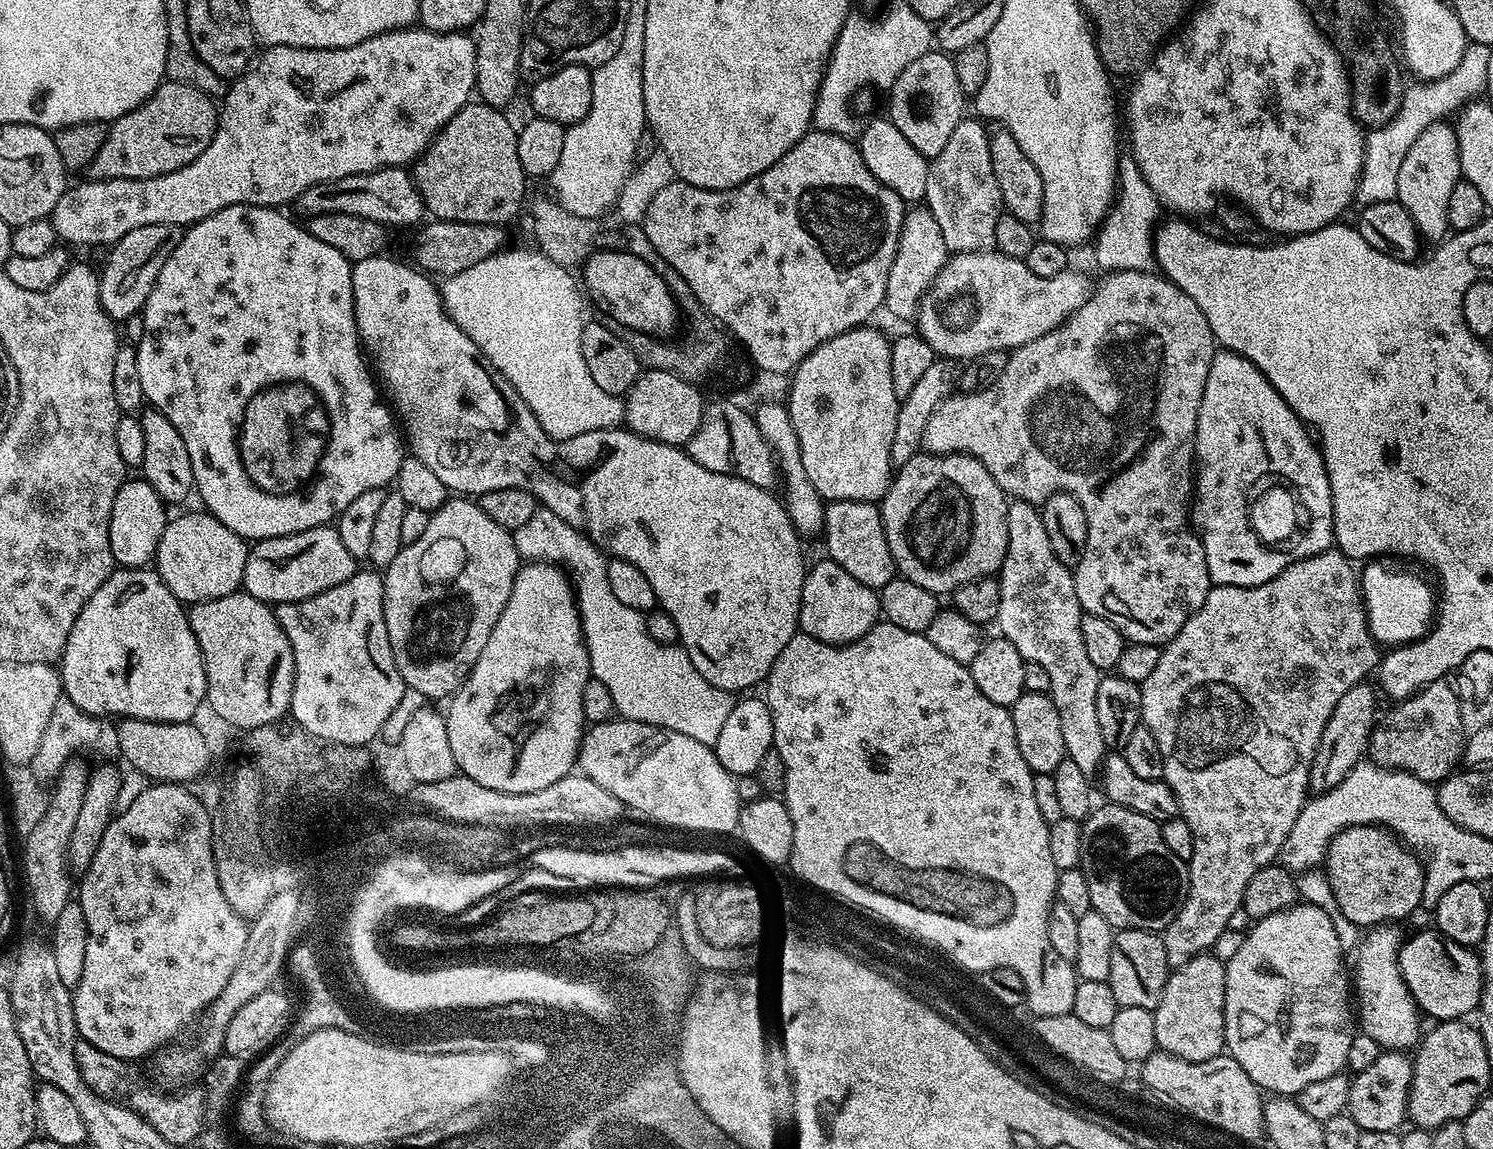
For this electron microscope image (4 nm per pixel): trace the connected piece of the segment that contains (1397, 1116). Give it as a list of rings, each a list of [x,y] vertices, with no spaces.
[[[1404,1050],[1381,1051],[1378,1062],[1351,1077],[1347,1113],[1358,1122],[1361,1132],[1396,1132],[1408,1115],[1413,1057]]]

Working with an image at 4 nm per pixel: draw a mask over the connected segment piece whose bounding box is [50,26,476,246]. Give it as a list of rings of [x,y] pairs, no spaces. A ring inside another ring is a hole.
[[[409,26],[396,28],[393,32],[383,32],[374,38],[366,38],[366,42],[358,42],[358,46],[349,48],[295,48],[294,46],[265,47],[265,52],[259,53],[258,59],[249,67],[243,76],[237,76],[231,81],[230,87],[224,92],[222,107],[219,109],[219,120],[216,133],[208,149],[196,157],[195,160],[172,173],[162,174],[160,177],[142,178],[114,178],[113,180],[85,179],[85,184],[65,187],[62,198],[58,198],[58,206],[54,206],[51,214],[52,225],[57,237],[65,245],[72,244],[117,244],[130,230],[138,230],[142,226],[155,224],[179,224],[191,226],[212,216],[218,210],[235,204],[253,204],[263,208],[285,206],[291,200],[299,201],[308,188],[315,184],[326,183],[328,180],[344,178],[347,175],[366,174],[379,168],[395,168],[408,166],[421,154],[427,152],[429,144],[436,139],[441,128],[447,124],[450,117],[458,114],[464,105],[473,99],[476,86],[476,42],[471,35],[459,32],[431,32],[423,26]]]

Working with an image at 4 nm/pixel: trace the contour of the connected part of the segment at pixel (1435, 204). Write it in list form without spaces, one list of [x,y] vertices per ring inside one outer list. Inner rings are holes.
[[[1435,122],[1418,135],[1418,140],[1407,151],[1399,167],[1396,196],[1410,218],[1414,218],[1414,226],[1425,241],[1440,242],[1449,235],[1450,194],[1460,179],[1462,173],[1456,129],[1451,123]]]

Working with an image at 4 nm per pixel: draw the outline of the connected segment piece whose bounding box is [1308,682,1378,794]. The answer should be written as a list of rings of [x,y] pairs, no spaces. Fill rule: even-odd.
[[[1365,682],[1350,686],[1346,694],[1342,694],[1342,702],[1334,706],[1334,714],[1330,714],[1330,722],[1326,722],[1326,730],[1322,730],[1322,738],[1318,742],[1318,750],[1314,754],[1314,762],[1310,770],[1308,787],[1313,793],[1319,794],[1334,790],[1356,764],[1365,759],[1370,748],[1372,729],[1378,723],[1376,712],[1376,692],[1371,683]]]

